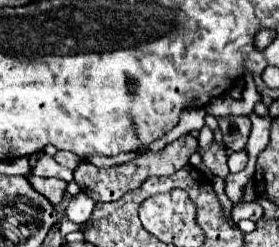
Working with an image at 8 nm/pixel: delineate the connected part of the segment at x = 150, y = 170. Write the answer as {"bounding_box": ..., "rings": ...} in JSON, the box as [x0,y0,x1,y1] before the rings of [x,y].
{"bounding_box":[74,134,198,202],"rings":[[[184,134],[178,140],[170,142],[160,152],[146,152],[144,156],[138,156],[126,164],[118,164],[112,168],[96,168],[90,162],[82,162],[74,170],[74,180],[78,182],[80,190],[84,190],[94,202],[112,202],[112,200],[122,198],[126,192],[142,186],[142,182],[150,176],[172,176],[174,172],[178,172],[180,168],[184,168],[188,164],[188,158],[192,152],[196,152],[196,148],[198,148],[198,140],[190,134]]]}

